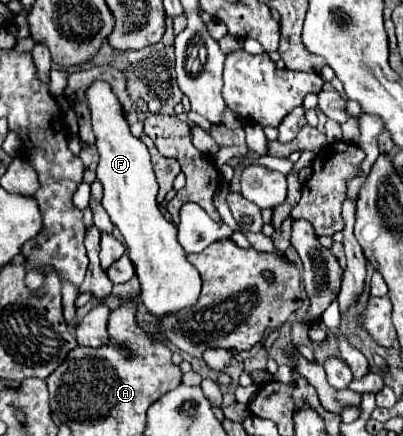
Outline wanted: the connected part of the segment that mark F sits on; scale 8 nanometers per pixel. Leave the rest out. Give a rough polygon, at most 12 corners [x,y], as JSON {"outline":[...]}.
{"outline":[[106,81],[84,95],[102,207],[154,317],[202,281],[156,203],[148,147]]}

